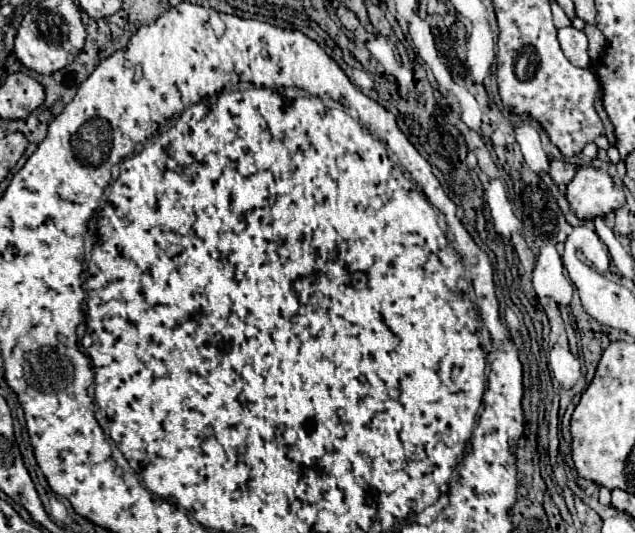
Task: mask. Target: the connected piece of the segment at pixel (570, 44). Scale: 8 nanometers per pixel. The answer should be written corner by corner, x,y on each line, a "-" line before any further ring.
567,26
557,30
557,40
561,44
563,54
567,56
567,60
579,68
587,68
589,66
589,54
587,54
587,36
585,32

